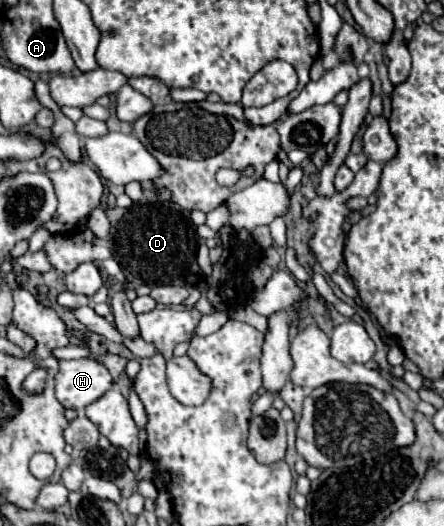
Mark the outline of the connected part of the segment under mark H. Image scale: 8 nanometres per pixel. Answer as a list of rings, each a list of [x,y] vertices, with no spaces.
[[[93,359],[59,361],[55,397],[65,409],[85,409],[89,403],[97,401],[111,383],[111,373]]]

